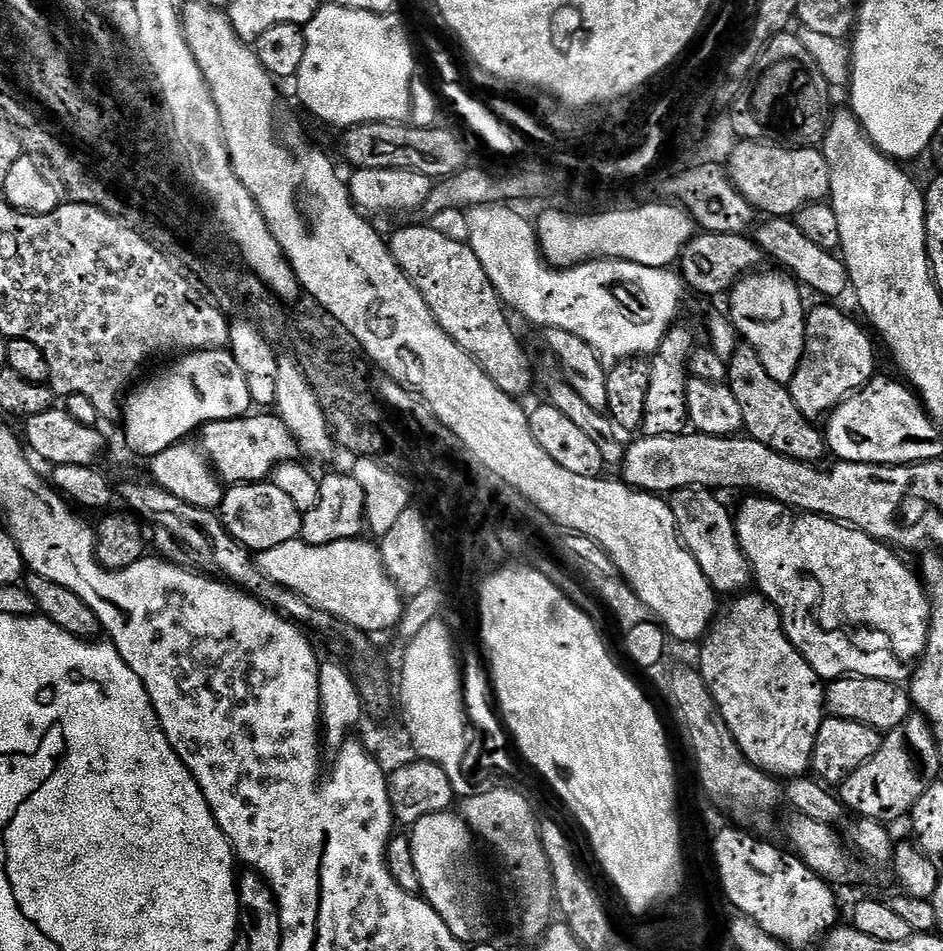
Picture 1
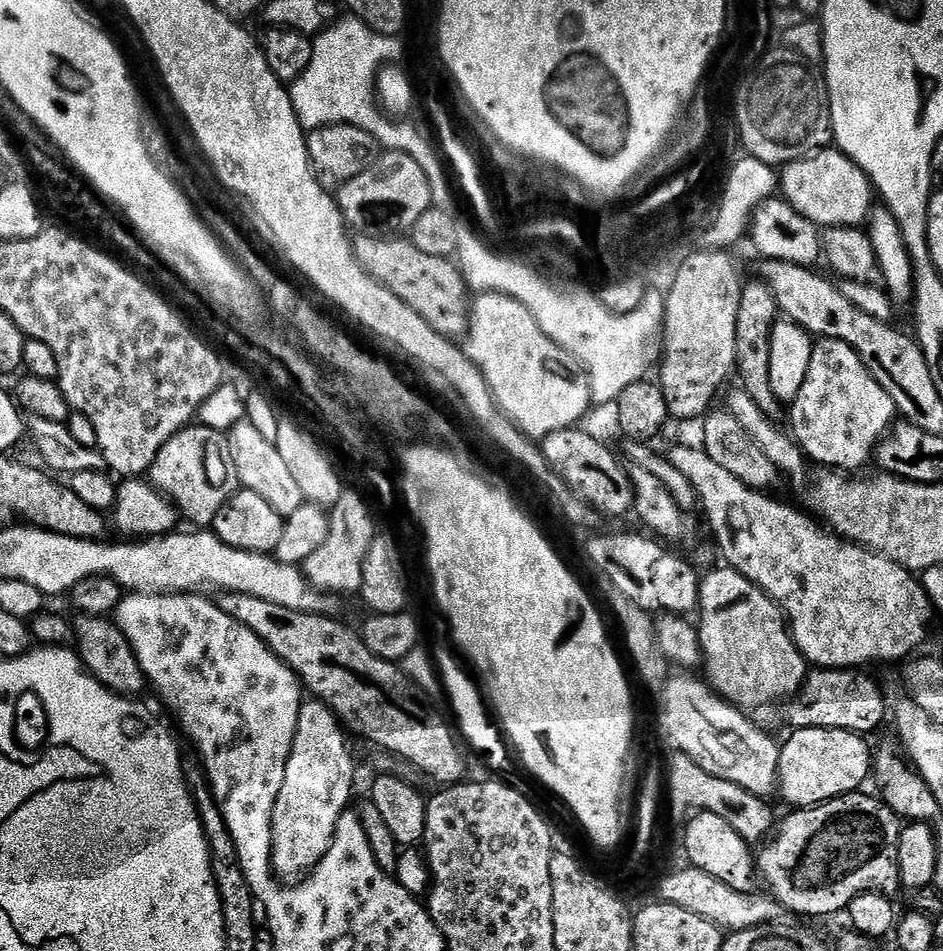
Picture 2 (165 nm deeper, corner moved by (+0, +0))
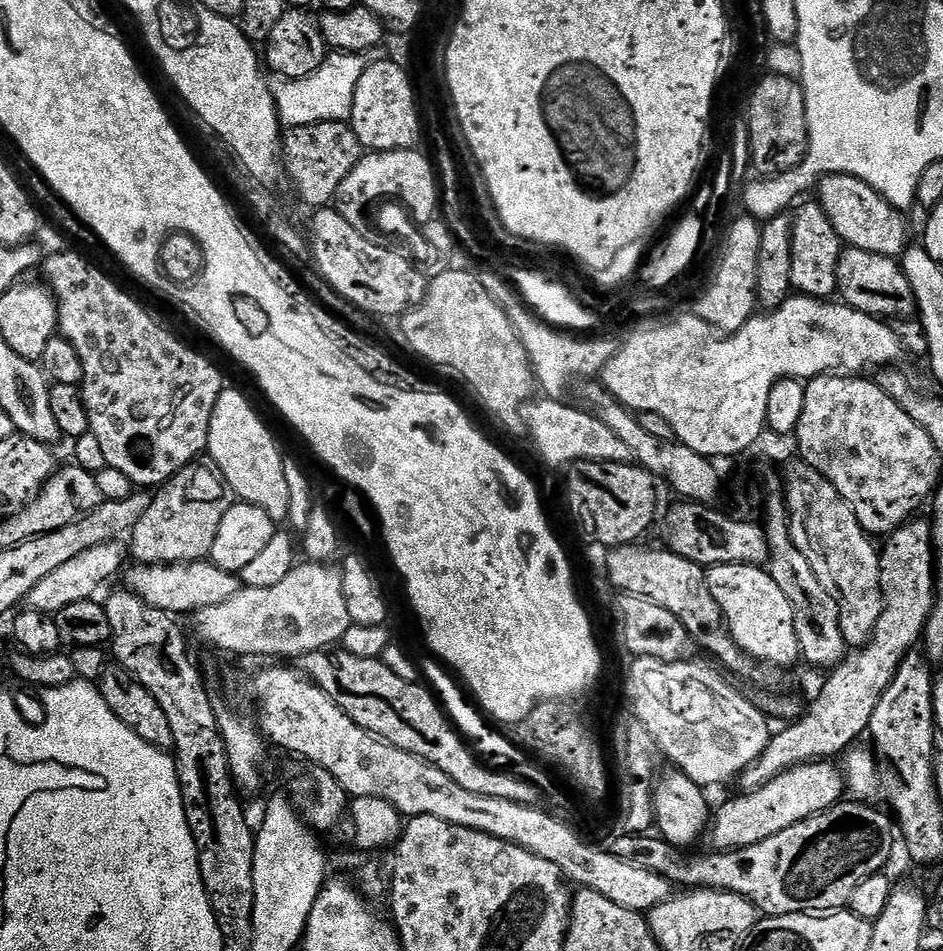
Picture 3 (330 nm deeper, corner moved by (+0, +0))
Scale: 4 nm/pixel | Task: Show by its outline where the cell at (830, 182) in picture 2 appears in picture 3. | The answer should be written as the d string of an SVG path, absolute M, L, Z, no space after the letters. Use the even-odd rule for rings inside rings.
M833 172L819 181L819 192L819 204L826 210L834 230L847 247L870 250L870 254L903 257L905 248L910 244L905 213L895 208L885 196L878 194L878 190L858 178L847 176L845 172Z

